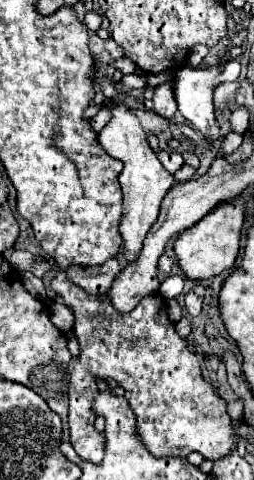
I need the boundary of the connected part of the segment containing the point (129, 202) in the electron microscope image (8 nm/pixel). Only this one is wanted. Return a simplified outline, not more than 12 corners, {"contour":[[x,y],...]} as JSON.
{"contour":[[105,100],[99,132],[119,174],[123,256],[139,256],[175,178],[149,148],[139,118]]}

